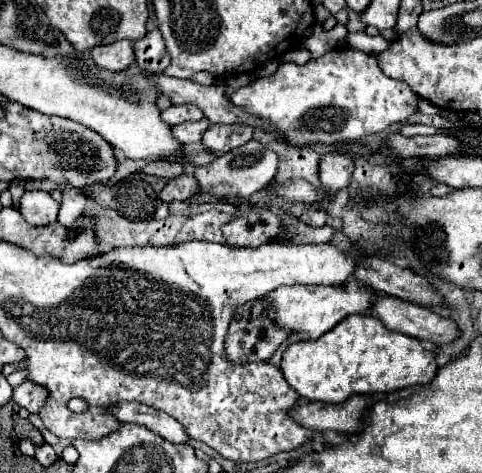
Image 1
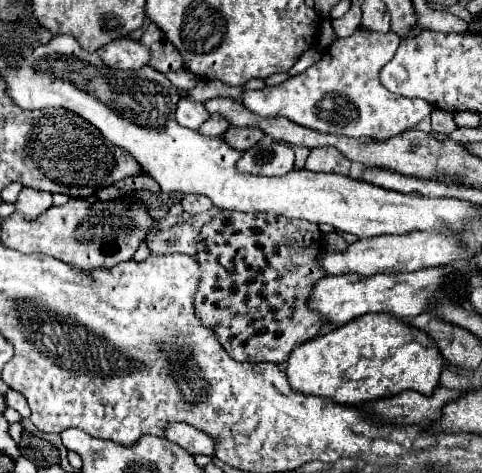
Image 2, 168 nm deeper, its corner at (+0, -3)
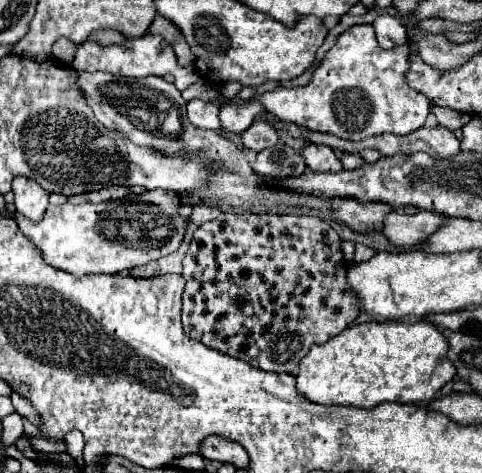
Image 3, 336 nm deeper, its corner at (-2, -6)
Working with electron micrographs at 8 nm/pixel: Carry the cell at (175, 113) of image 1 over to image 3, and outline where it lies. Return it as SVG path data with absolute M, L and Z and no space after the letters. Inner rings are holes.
M192 100L188 104L188 118L194 126L204 130L220 130L220 118L218 118L218 106L214 102L204 100Z

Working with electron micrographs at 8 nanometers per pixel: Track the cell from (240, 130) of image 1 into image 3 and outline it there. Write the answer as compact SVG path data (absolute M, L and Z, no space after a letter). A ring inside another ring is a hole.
M256 118L252 122L252 126L246 132L242 132L240 136L242 136L244 146L250 148L250 150L256 150L256 152L260 152L264 148L270 148L270 146L278 144L278 140L280 140L276 128L262 118Z

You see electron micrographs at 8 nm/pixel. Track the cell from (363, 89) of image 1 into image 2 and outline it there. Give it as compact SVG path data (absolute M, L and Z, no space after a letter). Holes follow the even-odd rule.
M356 31L346 39L338 39L324 57L304 73L288 81L256 91L244 91L242 103L248 111L260 117L286 117L296 125L312 127L322 133L344 137L370 137L376 141L390 139L416 127L430 115L430 103L390 93L380 83L380 69L392 59L400 45L396 33Z

